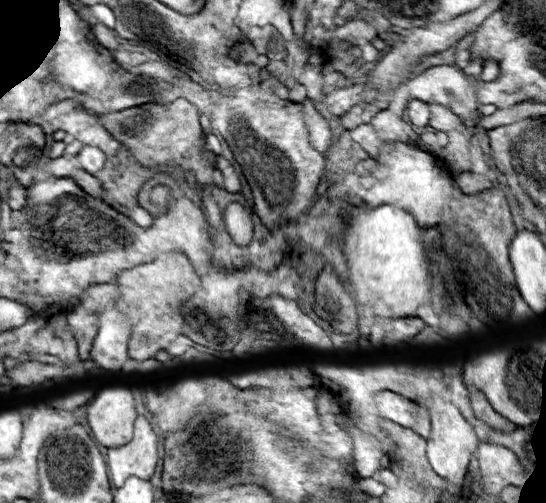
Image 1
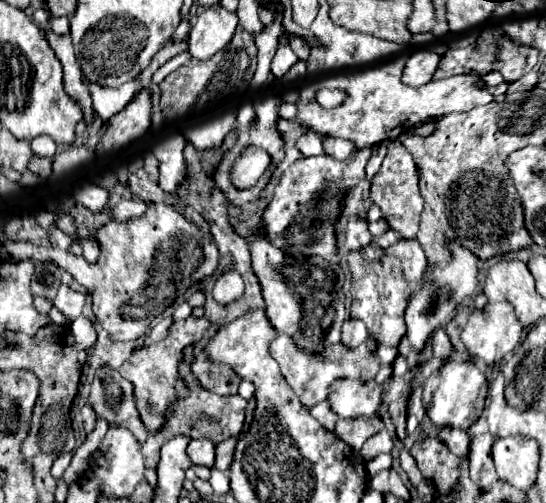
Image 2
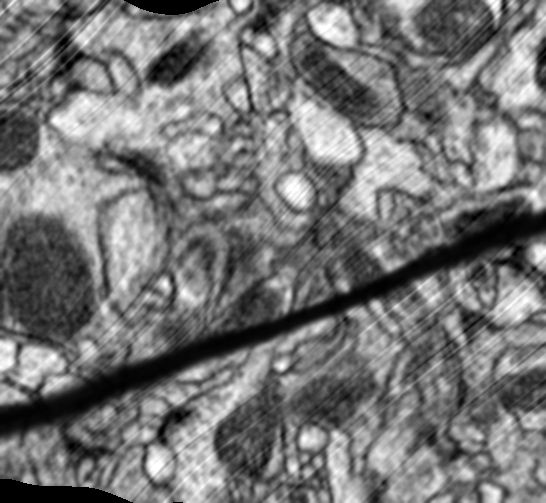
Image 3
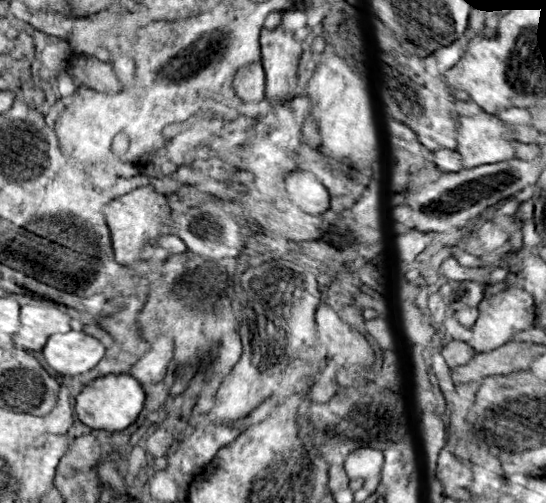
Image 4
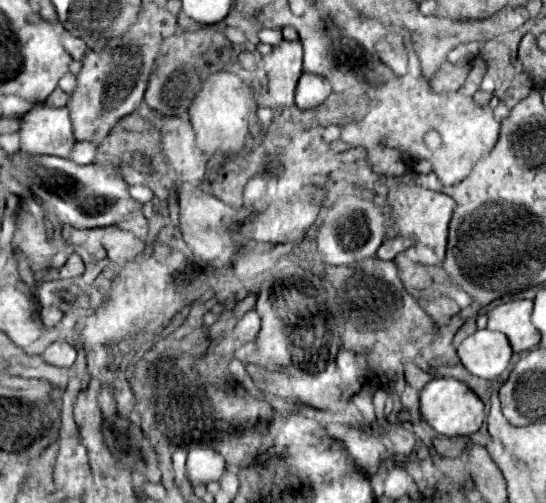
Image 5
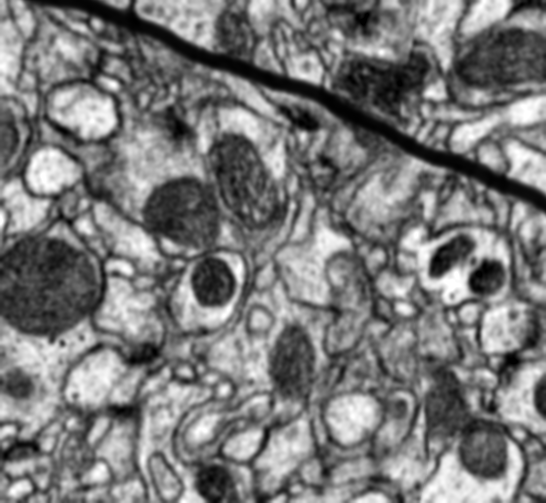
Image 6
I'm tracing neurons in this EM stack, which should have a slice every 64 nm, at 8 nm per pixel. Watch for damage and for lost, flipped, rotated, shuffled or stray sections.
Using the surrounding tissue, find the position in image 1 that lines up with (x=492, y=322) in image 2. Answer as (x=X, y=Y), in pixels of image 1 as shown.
(x=120, y=417)

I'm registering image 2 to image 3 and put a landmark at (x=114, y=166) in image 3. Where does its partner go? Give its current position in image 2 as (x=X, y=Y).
(x=418, y=133)

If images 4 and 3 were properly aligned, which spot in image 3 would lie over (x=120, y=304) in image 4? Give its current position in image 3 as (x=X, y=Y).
(x=109, y=350)

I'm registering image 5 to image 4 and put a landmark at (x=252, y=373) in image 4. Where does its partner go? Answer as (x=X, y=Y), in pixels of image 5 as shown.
(x=322, y=377)

